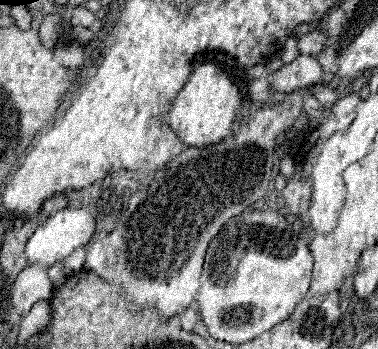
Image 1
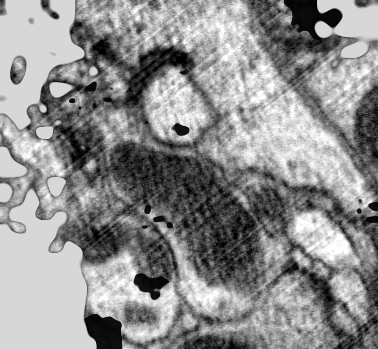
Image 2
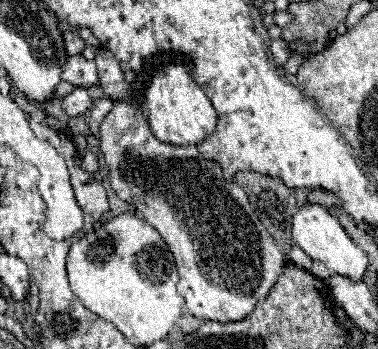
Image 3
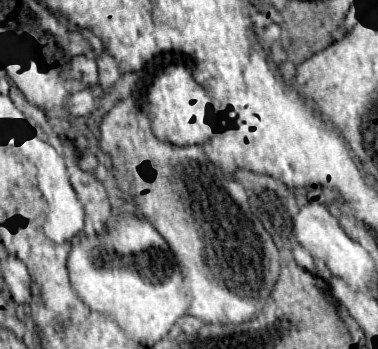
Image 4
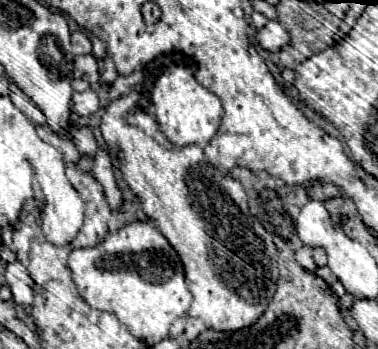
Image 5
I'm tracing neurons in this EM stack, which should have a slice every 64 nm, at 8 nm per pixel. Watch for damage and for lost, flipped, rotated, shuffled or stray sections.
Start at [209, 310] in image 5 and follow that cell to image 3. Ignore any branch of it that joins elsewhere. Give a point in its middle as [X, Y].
[228, 262]

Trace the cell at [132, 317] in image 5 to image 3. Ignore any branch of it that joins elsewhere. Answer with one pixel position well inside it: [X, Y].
[123, 272]

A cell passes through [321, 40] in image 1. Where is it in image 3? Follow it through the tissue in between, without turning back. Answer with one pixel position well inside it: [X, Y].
[74, 45]

